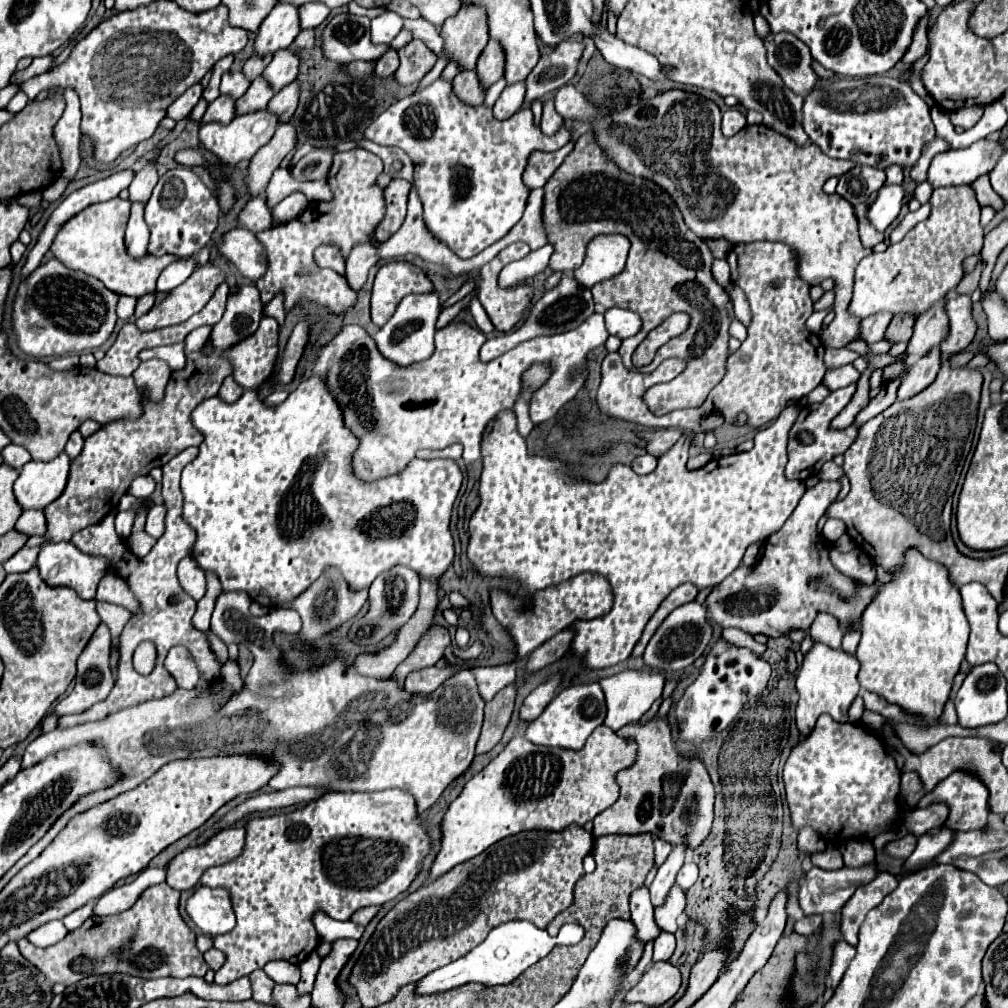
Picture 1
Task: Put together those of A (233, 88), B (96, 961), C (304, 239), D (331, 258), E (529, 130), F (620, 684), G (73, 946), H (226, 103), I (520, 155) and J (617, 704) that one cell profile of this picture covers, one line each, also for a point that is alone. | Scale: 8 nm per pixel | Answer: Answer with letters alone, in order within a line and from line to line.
A
B G
C
D
E I
F J
H

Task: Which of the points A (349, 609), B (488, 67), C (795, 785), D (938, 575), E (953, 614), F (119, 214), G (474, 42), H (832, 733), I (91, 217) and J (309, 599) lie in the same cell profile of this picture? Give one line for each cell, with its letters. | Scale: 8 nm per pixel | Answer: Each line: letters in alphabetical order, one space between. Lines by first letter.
A J
B
C H
D E
F I
G

